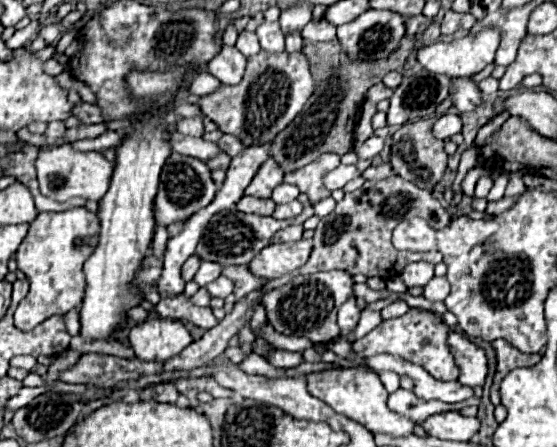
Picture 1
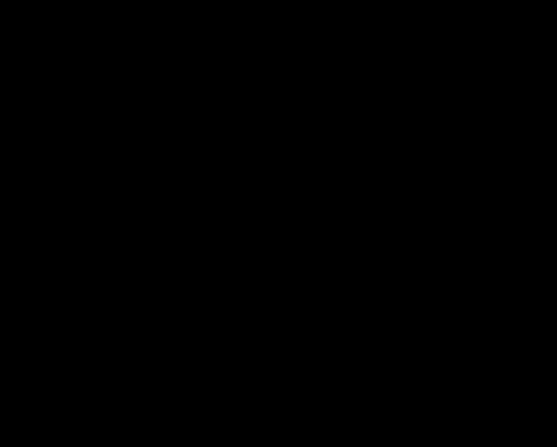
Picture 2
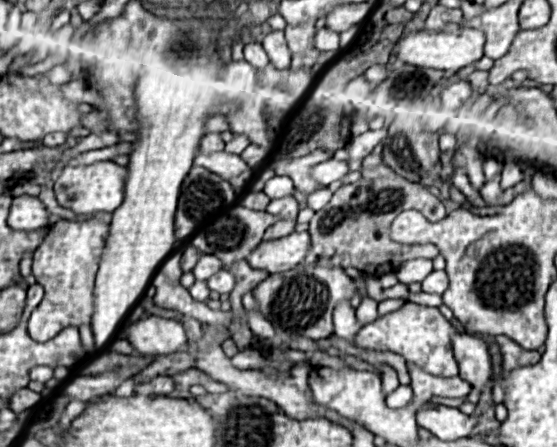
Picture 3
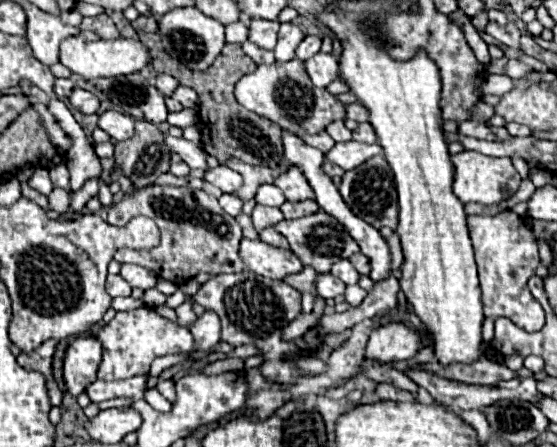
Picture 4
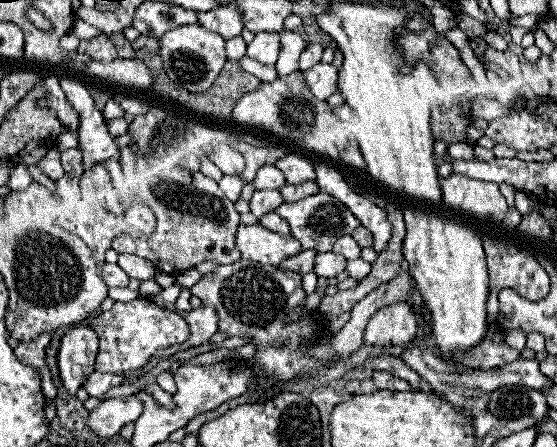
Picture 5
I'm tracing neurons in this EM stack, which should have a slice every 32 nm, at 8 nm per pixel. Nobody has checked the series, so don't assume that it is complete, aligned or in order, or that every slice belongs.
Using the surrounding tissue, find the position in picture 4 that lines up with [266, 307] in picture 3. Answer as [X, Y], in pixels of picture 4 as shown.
[287, 312]

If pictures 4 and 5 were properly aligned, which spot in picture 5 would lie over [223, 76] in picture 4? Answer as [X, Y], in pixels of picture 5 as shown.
[222, 95]

